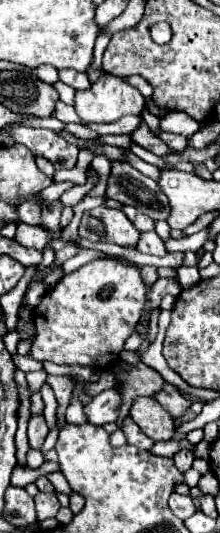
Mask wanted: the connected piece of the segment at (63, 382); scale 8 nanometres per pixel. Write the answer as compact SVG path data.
M48 374L46 383L51 386L58 402L57 408L57 425L59 430L67 424L65 421L65 413L70 402L70 397L74 389L75 383L68 376L55 376Z

